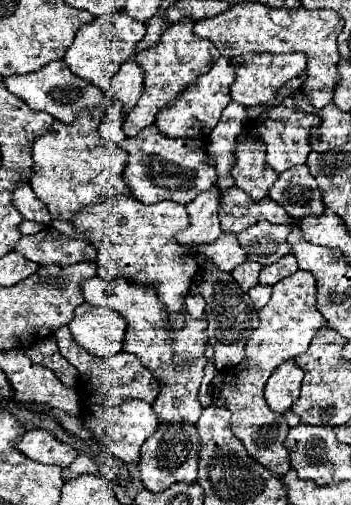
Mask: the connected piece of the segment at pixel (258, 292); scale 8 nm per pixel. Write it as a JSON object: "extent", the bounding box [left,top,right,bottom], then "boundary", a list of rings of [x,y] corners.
{"extent":[249,286,271,310],"boundary":[[[255,286],[255,288],[251,288],[249,290],[249,296],[251,296],[251,300],[253,300],[253,306],[257,308],[257,310],[261,310],[267,302],[269,302],[269,296],[271,296],[271,288],[269,286]]]}

